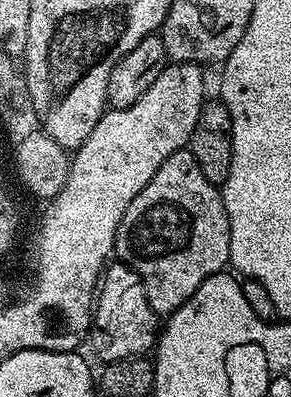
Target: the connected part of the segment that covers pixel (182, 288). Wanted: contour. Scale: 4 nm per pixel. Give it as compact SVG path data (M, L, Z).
M180 148L158 166L158 174L126 206L116 228L115 259L139 274L157 314L171 314L208 276L225 271L229 254L230 222L221 189L202 174L192 151Z

